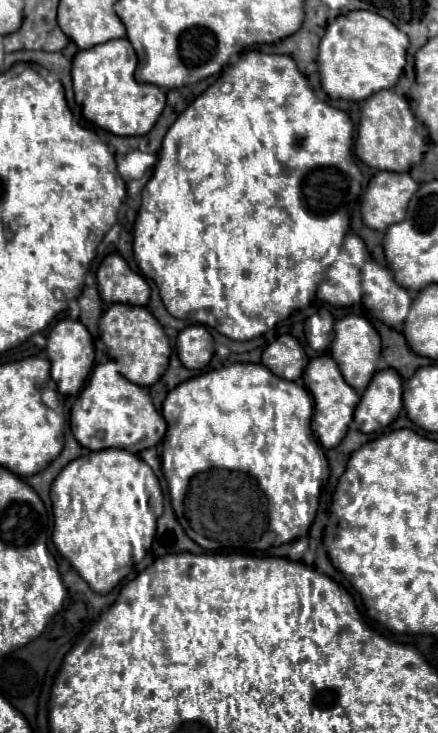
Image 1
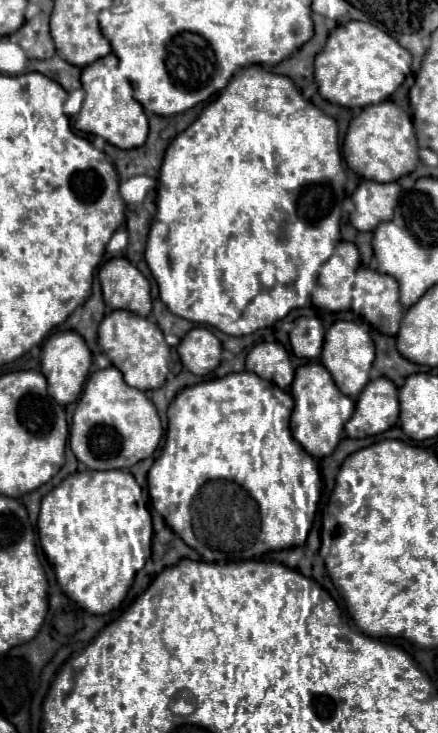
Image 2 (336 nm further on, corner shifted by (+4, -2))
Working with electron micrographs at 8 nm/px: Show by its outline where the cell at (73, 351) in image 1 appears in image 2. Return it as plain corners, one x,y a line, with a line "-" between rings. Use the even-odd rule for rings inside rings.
56,332
52,334
44,346
42,346
42,374
48,380
48,394
58,402
58,404
70,404
78,400
84,380
90,372
92,364
92,354
84,342
84,338
78,332

